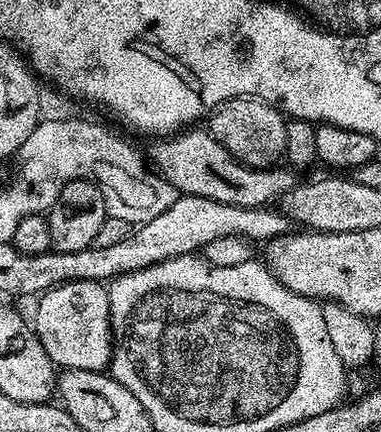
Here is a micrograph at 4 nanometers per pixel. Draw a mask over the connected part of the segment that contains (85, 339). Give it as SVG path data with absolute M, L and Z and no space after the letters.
M66 282L54 286L51 290L38 295L39 307L35 310L33 329L35 335L41 340L45 352L49 352L56 367L68 370L102 370L106 371L111 364L113 349L113 335L111 332L111 309L109 308L108 287L102 282Z

